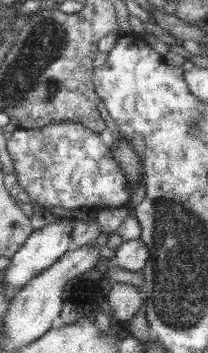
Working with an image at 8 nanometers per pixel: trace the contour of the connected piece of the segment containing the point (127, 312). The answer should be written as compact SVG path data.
M116 283L114 290L111 290L110 293L109 302L115 321L129 322L138 315L140 307L146 304L144 291L134 285Z

